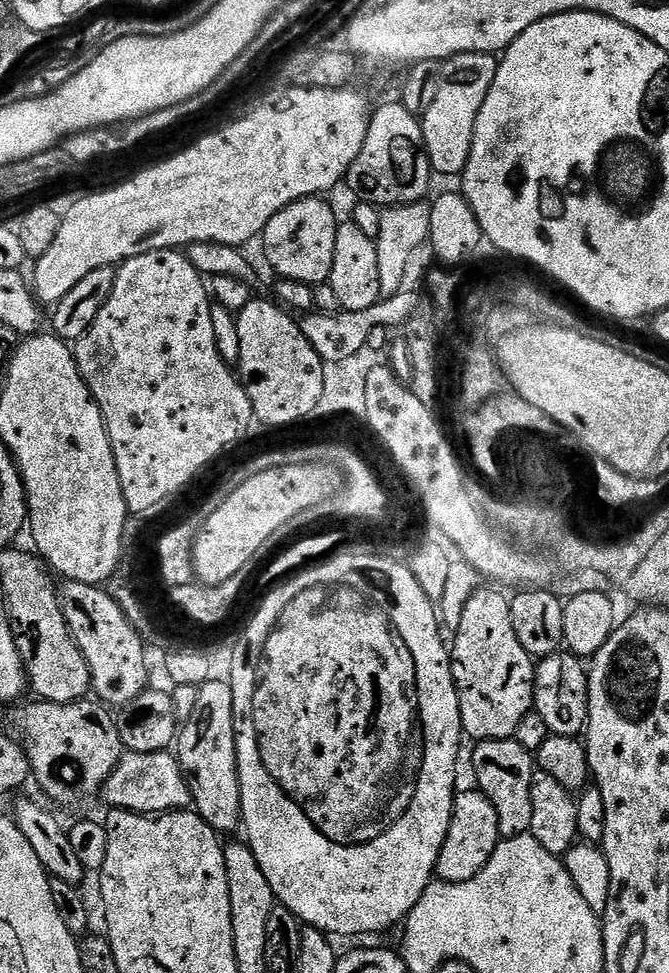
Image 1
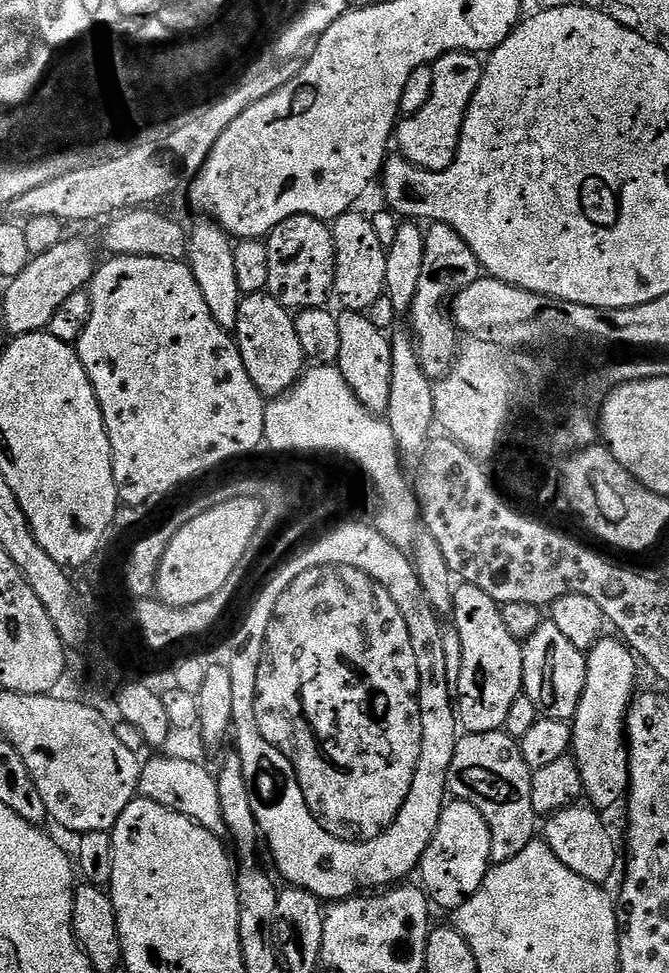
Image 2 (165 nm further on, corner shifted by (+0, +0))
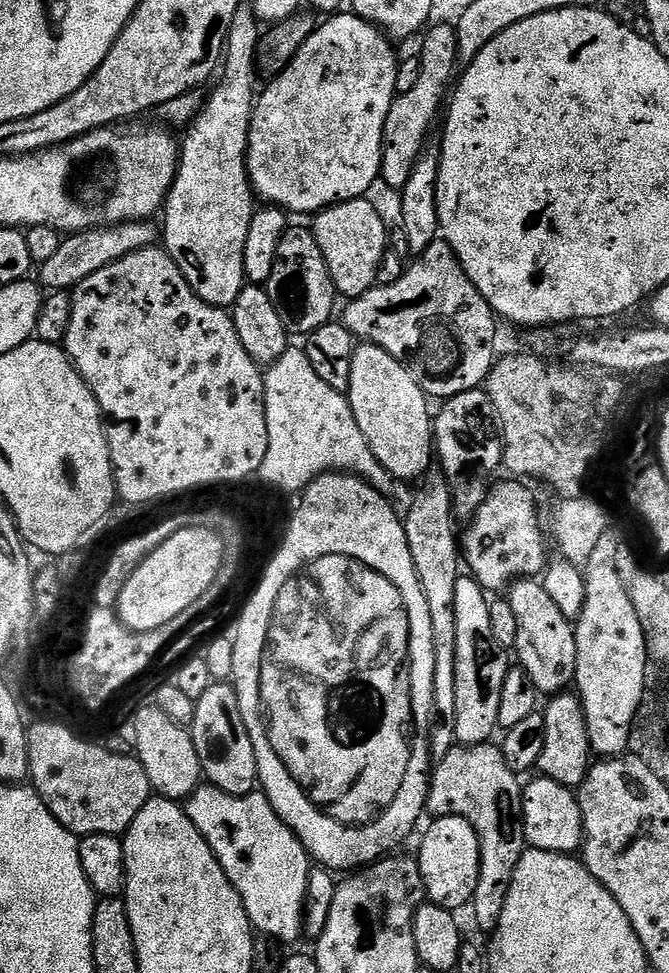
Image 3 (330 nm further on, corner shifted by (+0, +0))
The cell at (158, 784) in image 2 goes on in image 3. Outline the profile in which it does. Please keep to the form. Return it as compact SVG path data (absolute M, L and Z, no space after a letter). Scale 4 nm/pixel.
M207 782L201 783L200 787L193 790L187 800L182 804L184 812L190 818L190 822L194 822L194 826L198 826L198 834L202 834L202 838L206 838L206 842L210 846L210 850L214 850L214 854L218 858L218 862L222 866L222 870L226 870L226 878L230 878L230 882L234 886L234 890L238 890L238 894L242 898L242 906L246 906L246 914L250 918L253 929L257 933L260 932L264 936L269 936L272 940L281 940L284 944L292 944L296 939L304 936L304 903L306 902L306 884L314 867L313 861L310 859L308 851L302 846L300 839L292 833L290 826L286 826L282 822L282 818L278 818L278 814L274 814L274 806L270 806L270 802L264 797L263 792L257 790L246 794L245 796L235 796L234 794L226 794L222 790L218 790Z

